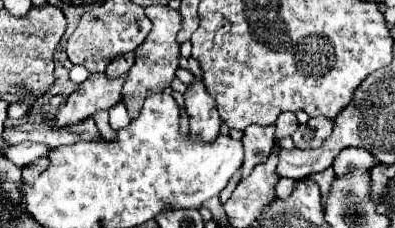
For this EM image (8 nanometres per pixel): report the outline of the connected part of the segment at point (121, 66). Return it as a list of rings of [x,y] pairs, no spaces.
[[[128,54],[128,56],[122,56],[122,58],[114,60],[114,62],[108,66],[106,76],[108,76],[108,78],[118,78],[118,76],[126,74],[126,72],[128,72],[128,68],[132,66],[132,62],[134,62],[134,56],[132,56],[132,54]]]

